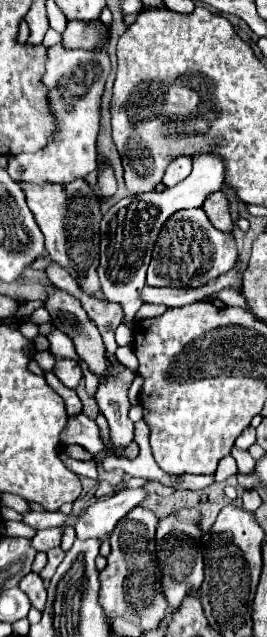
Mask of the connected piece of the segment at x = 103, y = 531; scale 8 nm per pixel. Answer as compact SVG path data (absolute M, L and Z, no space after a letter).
M135 488L135 490L123 490L109 500L99 500L93 506L85 510L81 518L75 522L75 532L79 540L107 540L109 534L113 532L115 524L135 506L141 504L145 498L145 490Z

